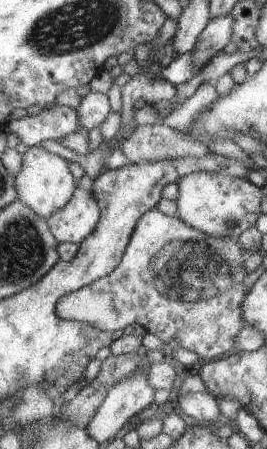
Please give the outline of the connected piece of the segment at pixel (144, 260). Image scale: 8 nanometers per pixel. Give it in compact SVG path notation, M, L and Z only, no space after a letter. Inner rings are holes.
M152 209L138 221L118 268L110 275L86 285L80 291L63 296L57 305L60 317L85 322L104 332L122 330L132 324L143 325L164 342L178 339L182 347L200 359L216 360L232 353L236 337L247 327L242 305L251 287L244 285L248 275L244 263L247 255L237 239L218 239L190 227L178 216Z

